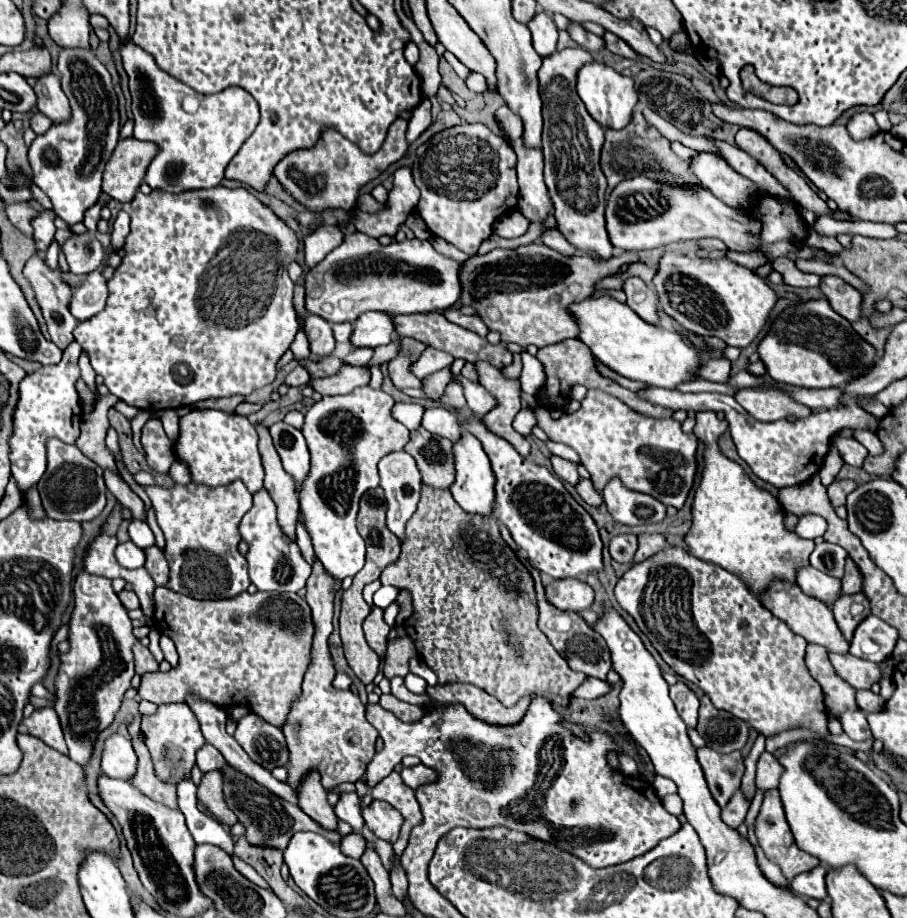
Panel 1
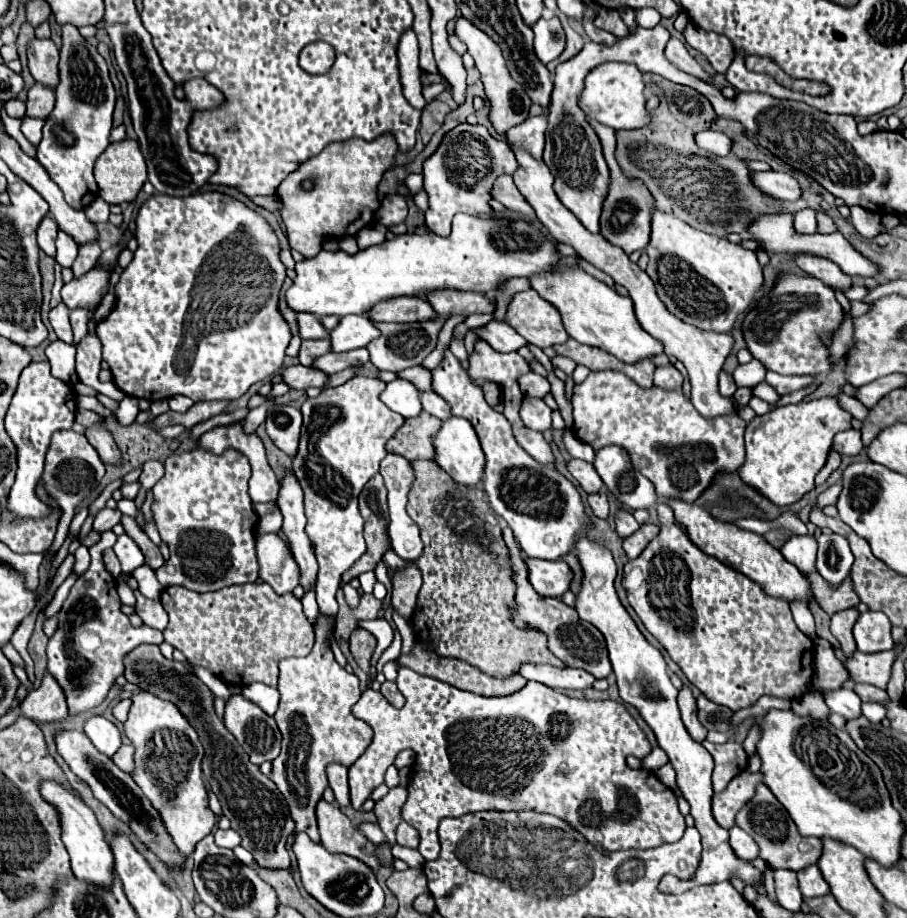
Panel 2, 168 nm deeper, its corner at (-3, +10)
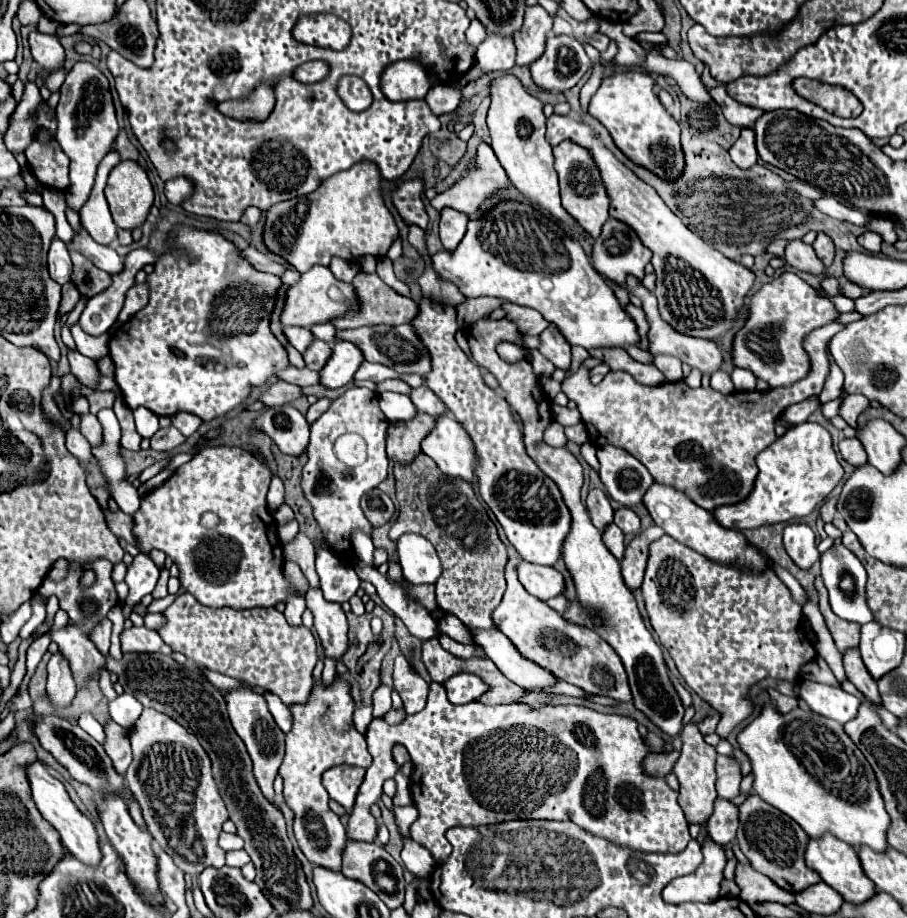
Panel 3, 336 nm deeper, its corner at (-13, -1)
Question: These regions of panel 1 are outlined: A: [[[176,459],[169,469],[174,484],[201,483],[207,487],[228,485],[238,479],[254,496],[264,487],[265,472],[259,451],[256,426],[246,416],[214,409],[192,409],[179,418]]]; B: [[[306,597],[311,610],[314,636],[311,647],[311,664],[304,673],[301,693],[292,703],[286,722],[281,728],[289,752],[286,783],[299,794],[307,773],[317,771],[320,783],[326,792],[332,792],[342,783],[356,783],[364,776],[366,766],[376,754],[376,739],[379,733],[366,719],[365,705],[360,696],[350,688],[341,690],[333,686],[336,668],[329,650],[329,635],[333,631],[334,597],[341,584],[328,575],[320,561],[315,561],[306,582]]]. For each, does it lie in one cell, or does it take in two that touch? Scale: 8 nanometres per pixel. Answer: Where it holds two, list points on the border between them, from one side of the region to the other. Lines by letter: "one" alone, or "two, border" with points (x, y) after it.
A: two, border (176, 458), (180, 458), (188, 465), (192, 481)
B: one

